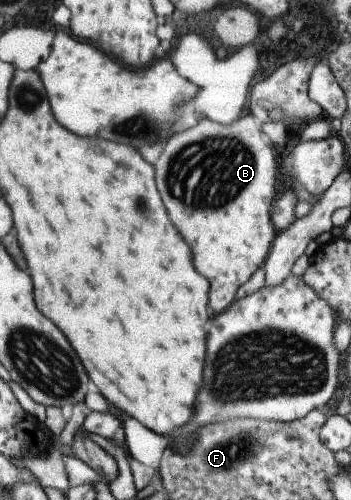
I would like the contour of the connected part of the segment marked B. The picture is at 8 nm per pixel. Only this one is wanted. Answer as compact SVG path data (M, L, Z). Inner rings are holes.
M251 114L230 125L201 118L188 131L172 135L152 165L168 217L188 239L194 269L209 283L207 304L214 313L222 313L235 300L236 289L268 255L276 232L269 214L276 196L276 161L258 116Z

